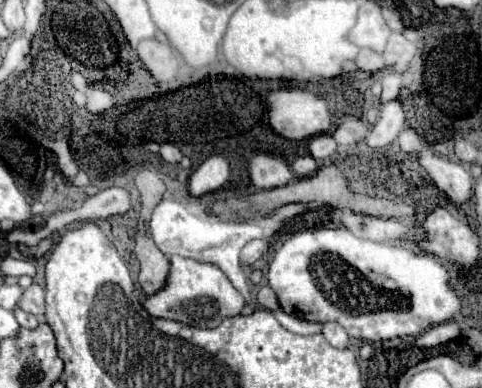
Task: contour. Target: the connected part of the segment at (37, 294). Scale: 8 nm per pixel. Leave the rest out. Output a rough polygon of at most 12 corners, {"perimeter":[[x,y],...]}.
{"perimeter":[[33,283],[25,289],[19,307],[43,317],[45,291]]}

